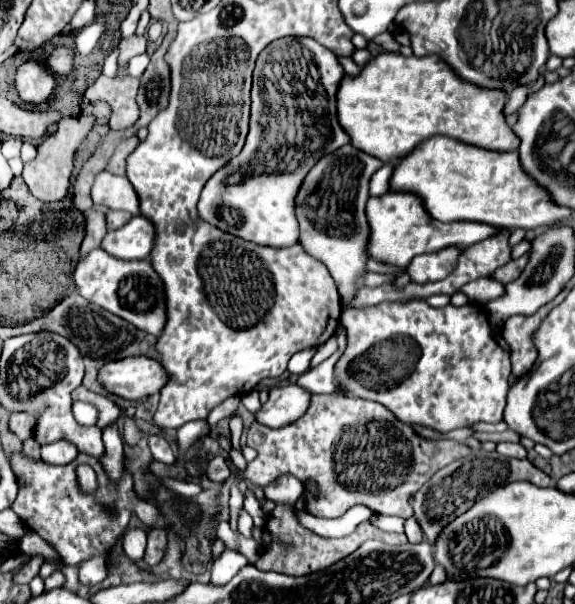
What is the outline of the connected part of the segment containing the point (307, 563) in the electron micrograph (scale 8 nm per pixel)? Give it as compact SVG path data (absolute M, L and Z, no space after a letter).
M277 505L273 509L273 513L269 513L265 523L265 529L272 536L272 544L269 550L265 550L261 554L261 558L257 561L255 566L262 571L276 571L284 573L285 575L309 575L311 571L319 571L325 569L329 565L333 565L335 561L347 557L351 551L355 551L363 541L367 539L379 539L383 543L389 545L399 545L405 543L405 535L397 535L397 533L385 533L377 527L373 527L371 523L361 523L357 527L357 531L353 531L351 535L347 535L345 539L325 539L319 537L311 531L307 531L305 527L299 525L299 521L295 519L295 513L291 511L291 507L287 505Z

